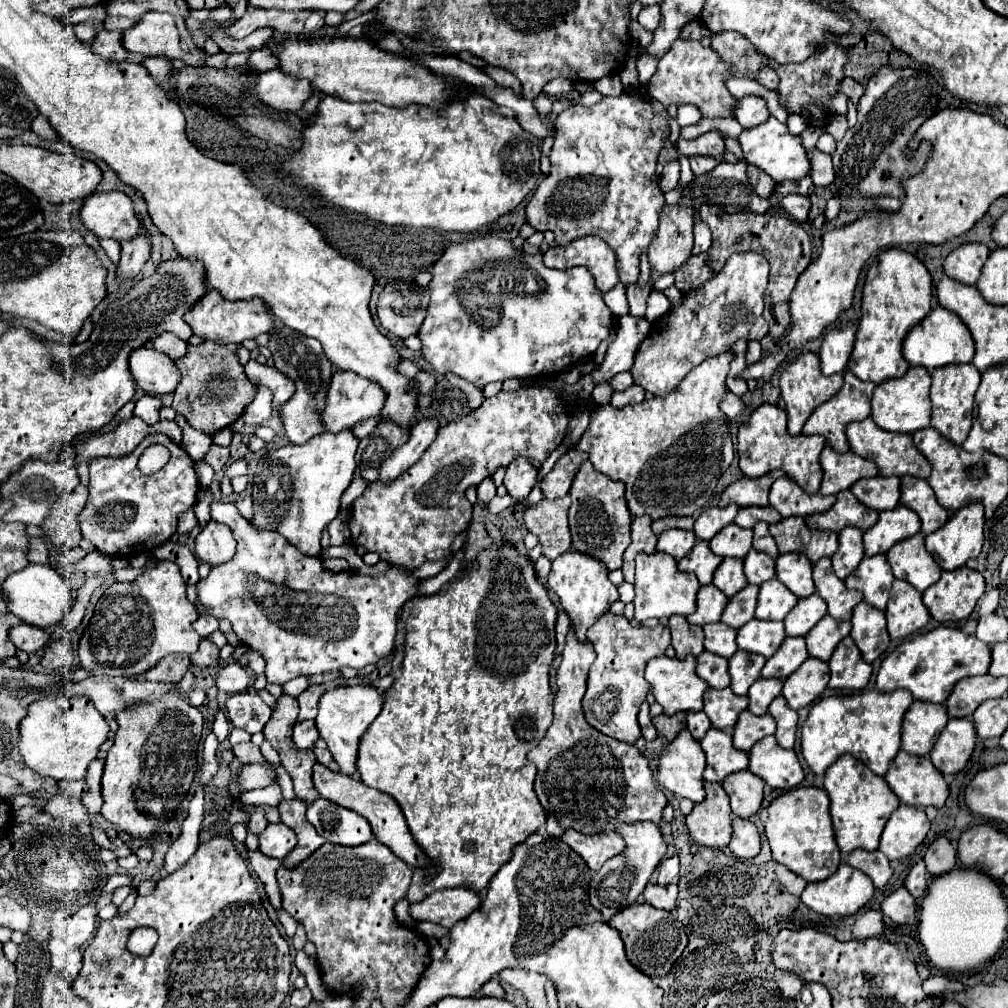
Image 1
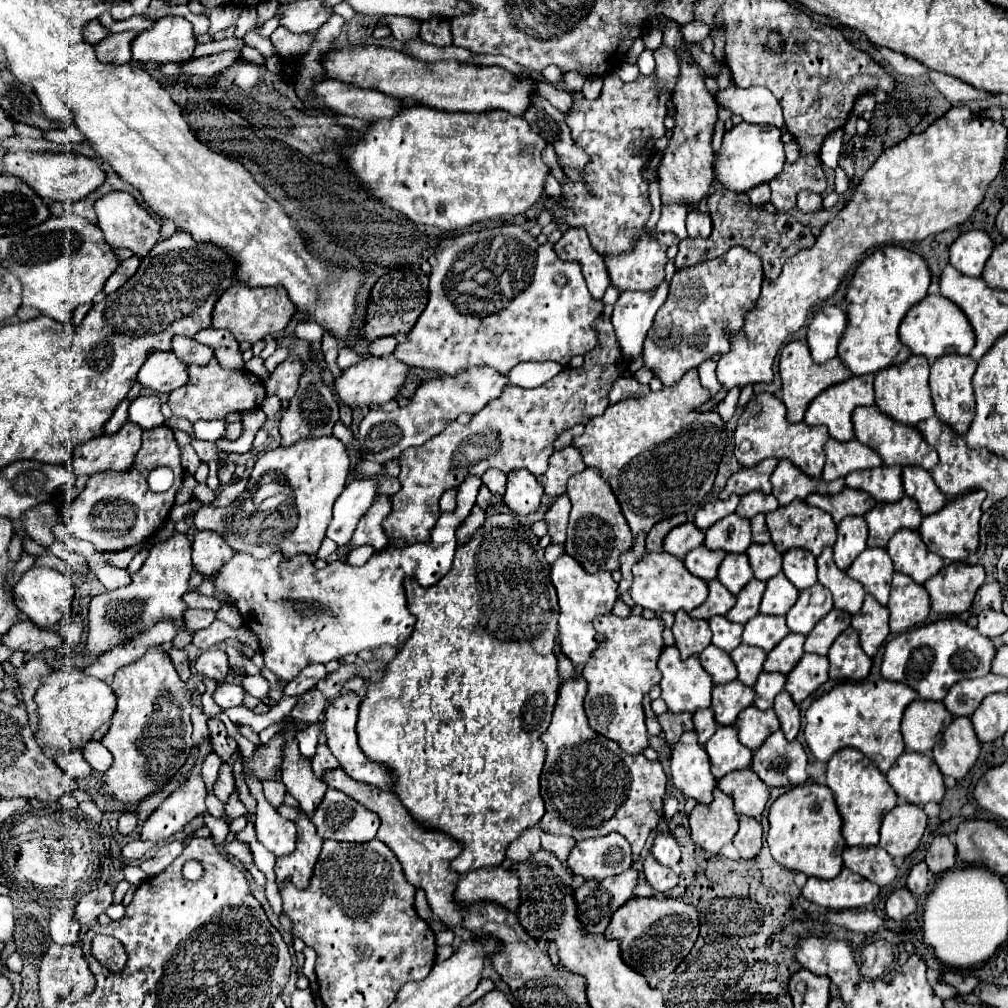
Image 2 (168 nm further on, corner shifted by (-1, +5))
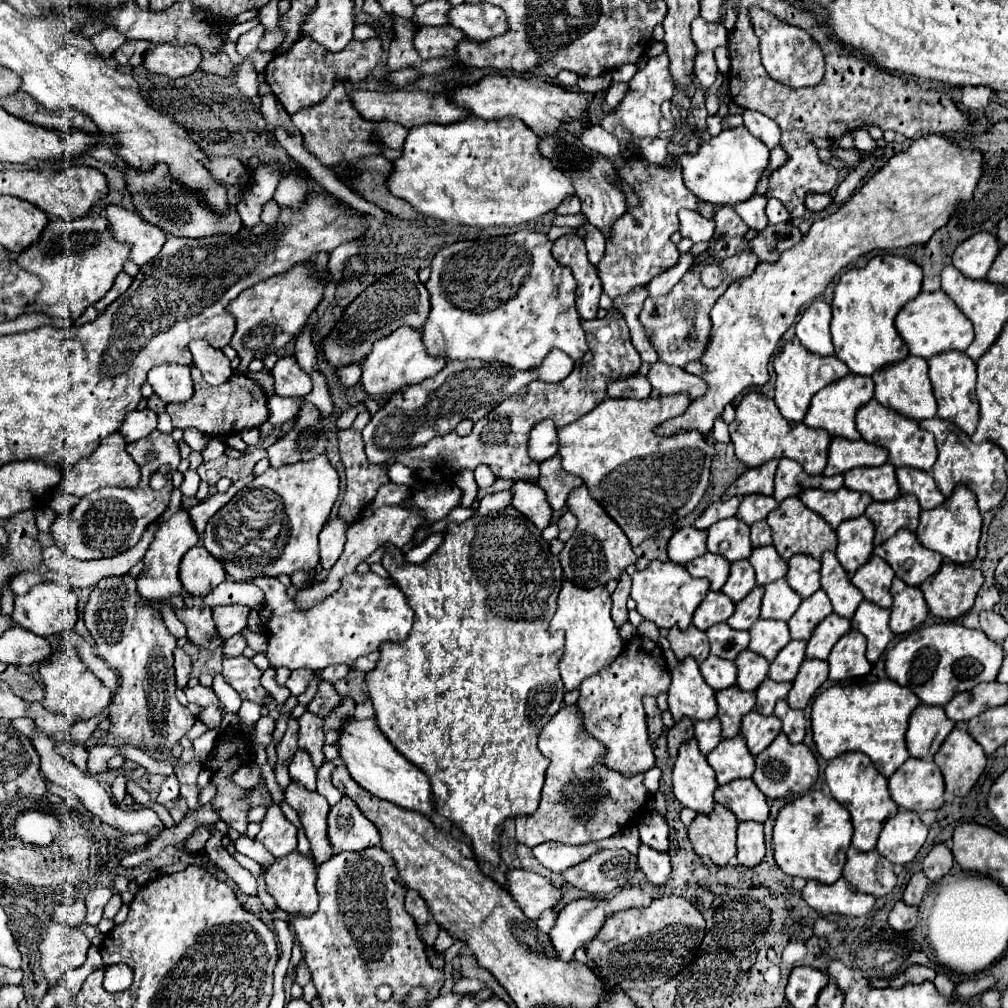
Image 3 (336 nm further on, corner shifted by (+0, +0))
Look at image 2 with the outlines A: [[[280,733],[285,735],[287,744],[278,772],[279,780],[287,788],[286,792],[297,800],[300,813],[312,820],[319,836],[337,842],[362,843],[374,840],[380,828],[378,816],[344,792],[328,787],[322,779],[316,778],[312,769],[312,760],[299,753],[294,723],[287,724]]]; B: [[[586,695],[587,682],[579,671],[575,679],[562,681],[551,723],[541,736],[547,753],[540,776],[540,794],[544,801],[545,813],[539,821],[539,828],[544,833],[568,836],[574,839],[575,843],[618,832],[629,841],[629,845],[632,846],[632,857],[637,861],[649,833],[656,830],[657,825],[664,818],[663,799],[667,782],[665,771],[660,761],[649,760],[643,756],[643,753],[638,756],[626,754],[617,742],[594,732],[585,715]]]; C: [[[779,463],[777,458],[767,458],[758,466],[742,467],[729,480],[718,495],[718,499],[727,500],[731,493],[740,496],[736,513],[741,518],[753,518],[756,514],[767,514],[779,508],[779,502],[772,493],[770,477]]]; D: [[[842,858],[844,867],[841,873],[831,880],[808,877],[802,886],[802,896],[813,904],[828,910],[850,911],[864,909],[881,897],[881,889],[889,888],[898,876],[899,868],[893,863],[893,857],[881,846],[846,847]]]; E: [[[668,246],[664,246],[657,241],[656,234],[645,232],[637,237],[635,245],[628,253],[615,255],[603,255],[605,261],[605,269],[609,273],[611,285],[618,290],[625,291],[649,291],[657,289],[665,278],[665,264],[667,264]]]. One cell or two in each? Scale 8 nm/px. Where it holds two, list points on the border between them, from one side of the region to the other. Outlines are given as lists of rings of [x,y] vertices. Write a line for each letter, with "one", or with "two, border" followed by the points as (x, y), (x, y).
A: two, border (328, 787), (319, 803), (310, 819)
B: one
C: two, border (771, 493), (754, 490), (740, 497)
D: two, border (844, 867), (851, 869), (882, 888)
E: one

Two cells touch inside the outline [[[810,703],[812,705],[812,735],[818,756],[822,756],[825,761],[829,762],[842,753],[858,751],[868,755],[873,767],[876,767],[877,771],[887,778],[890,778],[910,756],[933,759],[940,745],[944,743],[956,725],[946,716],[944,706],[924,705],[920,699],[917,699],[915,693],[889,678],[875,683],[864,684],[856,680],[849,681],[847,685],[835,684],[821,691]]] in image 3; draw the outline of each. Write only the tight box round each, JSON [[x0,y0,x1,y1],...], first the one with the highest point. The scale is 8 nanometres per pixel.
[[811,678,920,778],[905,703,955,759]]

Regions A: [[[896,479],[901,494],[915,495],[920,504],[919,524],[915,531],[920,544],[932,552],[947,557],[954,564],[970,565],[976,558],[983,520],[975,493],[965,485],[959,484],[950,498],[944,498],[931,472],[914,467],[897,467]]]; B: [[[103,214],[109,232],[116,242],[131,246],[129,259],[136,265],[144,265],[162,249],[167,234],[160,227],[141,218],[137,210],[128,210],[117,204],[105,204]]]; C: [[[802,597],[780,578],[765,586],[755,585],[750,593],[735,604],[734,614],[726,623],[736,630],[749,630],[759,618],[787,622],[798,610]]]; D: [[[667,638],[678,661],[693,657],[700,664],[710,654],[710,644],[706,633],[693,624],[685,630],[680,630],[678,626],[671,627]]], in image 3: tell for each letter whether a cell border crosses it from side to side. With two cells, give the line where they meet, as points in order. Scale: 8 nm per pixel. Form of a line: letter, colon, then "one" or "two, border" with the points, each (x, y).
A: two, border (945, 498), (939, 505), (931, 509), (921, 510)
B: one
C: two, border (764, 586), (760, 601), (760, 617)
D: one

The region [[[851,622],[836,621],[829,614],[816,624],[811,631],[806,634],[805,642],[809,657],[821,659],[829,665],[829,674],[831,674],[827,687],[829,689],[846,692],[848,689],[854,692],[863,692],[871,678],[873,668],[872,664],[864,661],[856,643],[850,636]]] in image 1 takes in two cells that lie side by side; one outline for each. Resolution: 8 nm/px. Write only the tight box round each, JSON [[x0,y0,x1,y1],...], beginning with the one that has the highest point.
[[806,614,851,662],[827,636,873,692]]

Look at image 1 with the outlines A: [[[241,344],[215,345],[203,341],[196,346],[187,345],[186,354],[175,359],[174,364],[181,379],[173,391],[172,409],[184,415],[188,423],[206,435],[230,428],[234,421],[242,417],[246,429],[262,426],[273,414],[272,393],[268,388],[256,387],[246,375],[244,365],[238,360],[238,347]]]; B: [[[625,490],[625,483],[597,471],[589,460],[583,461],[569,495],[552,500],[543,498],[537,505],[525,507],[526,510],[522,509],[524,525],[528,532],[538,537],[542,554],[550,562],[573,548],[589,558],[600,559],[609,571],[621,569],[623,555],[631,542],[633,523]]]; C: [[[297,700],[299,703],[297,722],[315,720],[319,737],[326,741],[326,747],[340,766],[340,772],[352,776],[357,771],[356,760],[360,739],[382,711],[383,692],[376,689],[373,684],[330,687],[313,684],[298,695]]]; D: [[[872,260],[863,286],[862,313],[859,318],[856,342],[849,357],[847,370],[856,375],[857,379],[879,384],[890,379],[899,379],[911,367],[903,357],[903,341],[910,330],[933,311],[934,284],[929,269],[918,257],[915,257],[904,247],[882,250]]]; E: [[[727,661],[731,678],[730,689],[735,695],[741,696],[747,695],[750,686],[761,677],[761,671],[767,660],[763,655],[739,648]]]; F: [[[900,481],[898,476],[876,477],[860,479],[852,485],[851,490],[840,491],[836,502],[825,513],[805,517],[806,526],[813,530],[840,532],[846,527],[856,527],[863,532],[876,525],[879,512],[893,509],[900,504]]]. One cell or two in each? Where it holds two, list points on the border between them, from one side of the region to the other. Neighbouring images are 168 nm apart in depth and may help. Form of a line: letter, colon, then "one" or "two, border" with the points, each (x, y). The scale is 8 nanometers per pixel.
A: two, border (258, 388), (251, 403), (241, 414), (242, 416)
B: two, border (569, 495), (570, 504), (567, 518), (571, 547)
C: two, border (328, 687), (319, 697), (315, 720)
D: one
E: one
F: two, border (851, 490), (860, 502), (878, 512)

